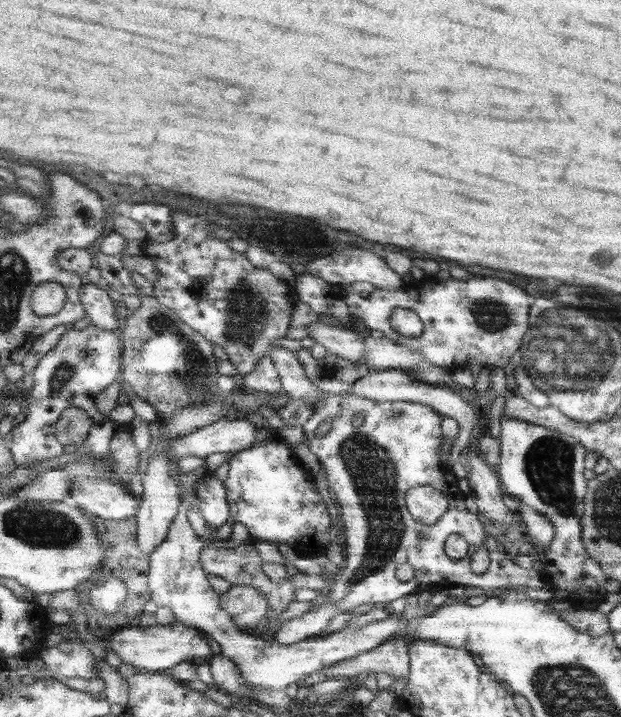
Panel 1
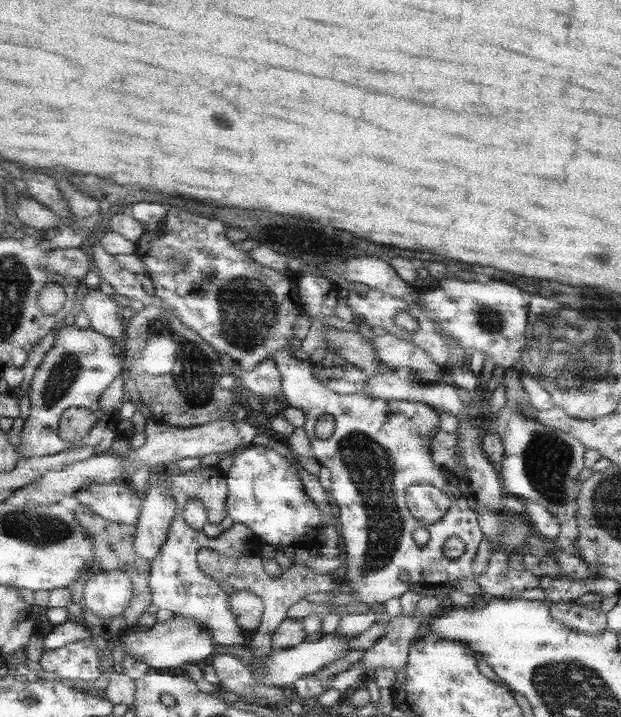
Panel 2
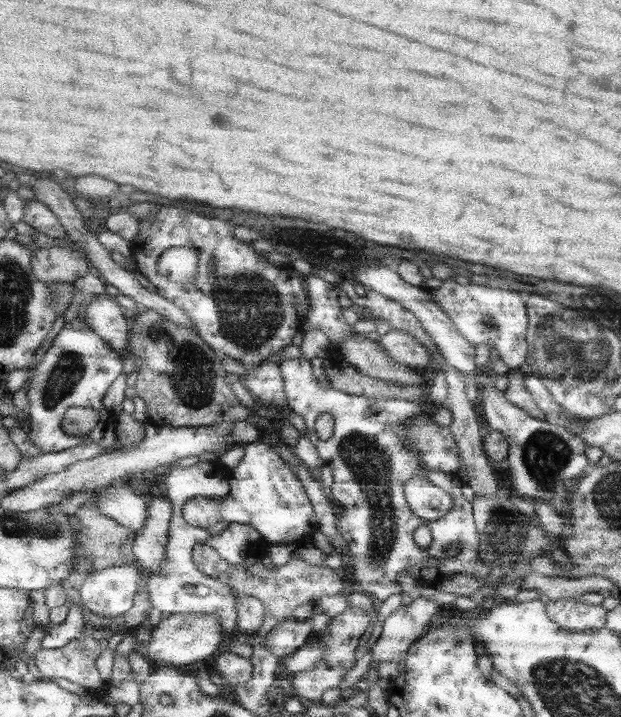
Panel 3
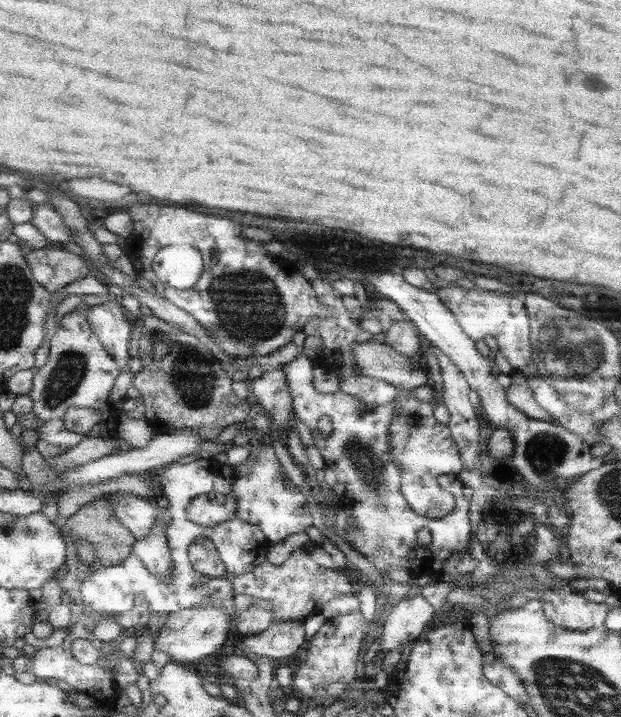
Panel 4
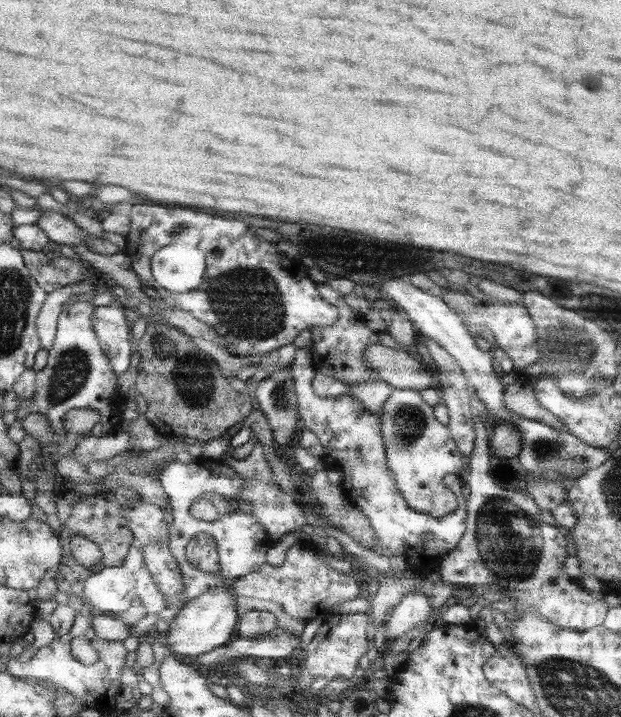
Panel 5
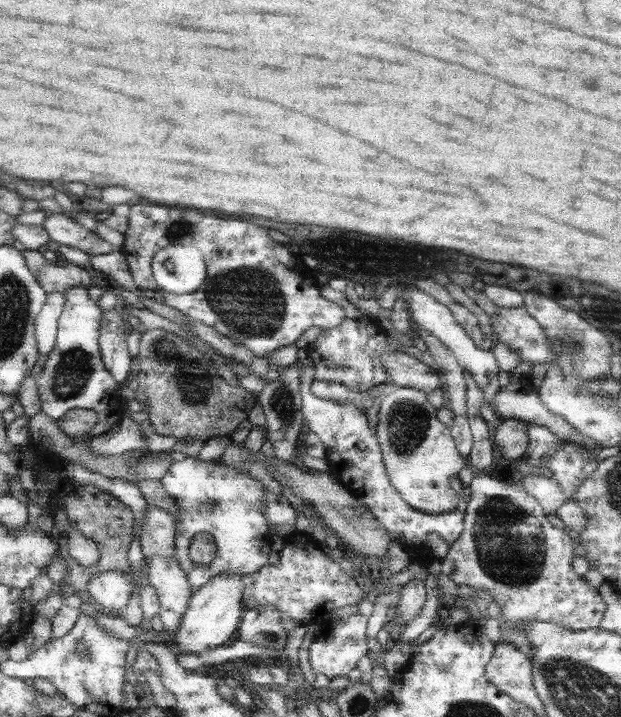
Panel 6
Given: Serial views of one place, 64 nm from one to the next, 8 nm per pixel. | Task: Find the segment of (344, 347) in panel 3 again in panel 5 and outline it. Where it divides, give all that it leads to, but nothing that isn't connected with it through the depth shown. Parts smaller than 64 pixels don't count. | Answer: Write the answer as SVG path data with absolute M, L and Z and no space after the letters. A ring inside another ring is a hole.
M372 344L364 350L364 358L378 380L396 389L422 391L438 387L429 365L419 362L408 351Z

